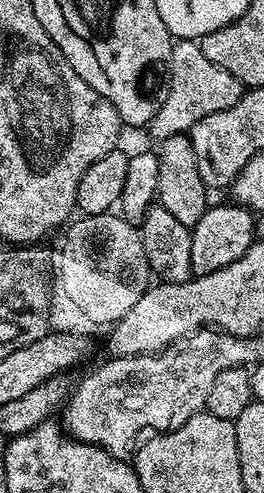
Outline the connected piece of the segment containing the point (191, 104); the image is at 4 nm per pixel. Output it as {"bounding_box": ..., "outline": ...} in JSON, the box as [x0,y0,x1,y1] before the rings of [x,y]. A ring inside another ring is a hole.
{"bounding_box":[147,39,245,141],"outline":[[[177,39],[172,45],[172,56],[166,65],[166,90],[163,92],[160,108],[148,122],[147,134],[153,135],[156,141],[191,132],[192,127],[202,117],[210,117],[210,113],[222,113],[222,109],[230,109],[234,101],[238,101],[245,93],[244,84],[234,77],[234,73],[226,73],[219,65],[214,65],[202,53],[199,42],[191,39]]]}

